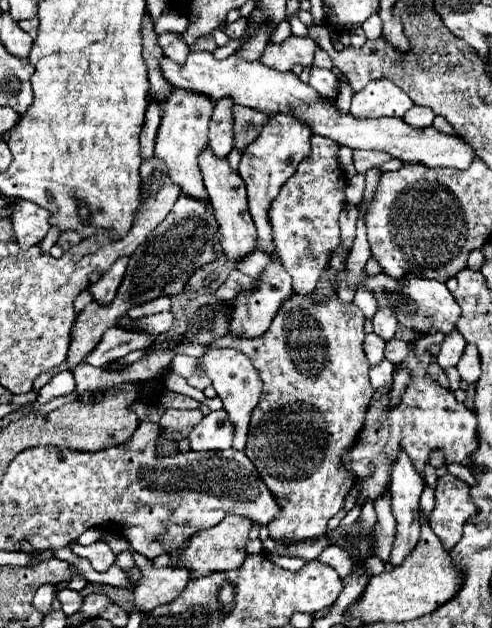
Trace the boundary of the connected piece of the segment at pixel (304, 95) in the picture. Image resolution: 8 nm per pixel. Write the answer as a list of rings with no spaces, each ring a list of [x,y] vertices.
[[[200,51],[190,53],[184,65],[178,65],[168,57],[164,57],[160,67],[166,81],[172,83],[174,87],[206,95],[212,99],[212,103],[220,101],[222,97],[230,97],[234,103],[266,113],[268,117],[276,113],[292,113],[294,119],[306,123],[314,135],[328,137],[350,149],[376,149],[386,151],[392,157],[402,159],[404,163],[424,163],[426,167],[452,167],[452,169],[466,169],[474,157],[474,149],[458,135],[446,135],[436,131],[434,127],[416,131],[408,123],[404,123],[404,119],[390,119],[390,117],[356,119],[350,113],[342,113],[334,101],[316,95],[316,91],[312,91],[308,83],[302,83],[292,71],[282,73],[258,61],[242,61],[236,55],[216,61],[212,53]]]

